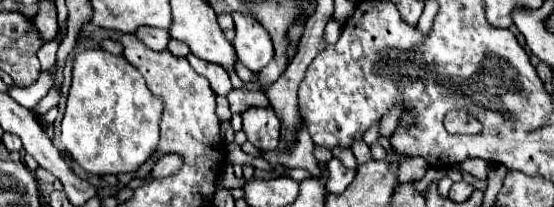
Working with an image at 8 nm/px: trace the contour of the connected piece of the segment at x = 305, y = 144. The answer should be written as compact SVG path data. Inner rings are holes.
M304 123L298 132L297 139L297 146L291 152L262 151L261 157L273 167L282 165L289 169L302 168L309 171L312 175L318 176L320 170L319 163L313 155L314 143Z

